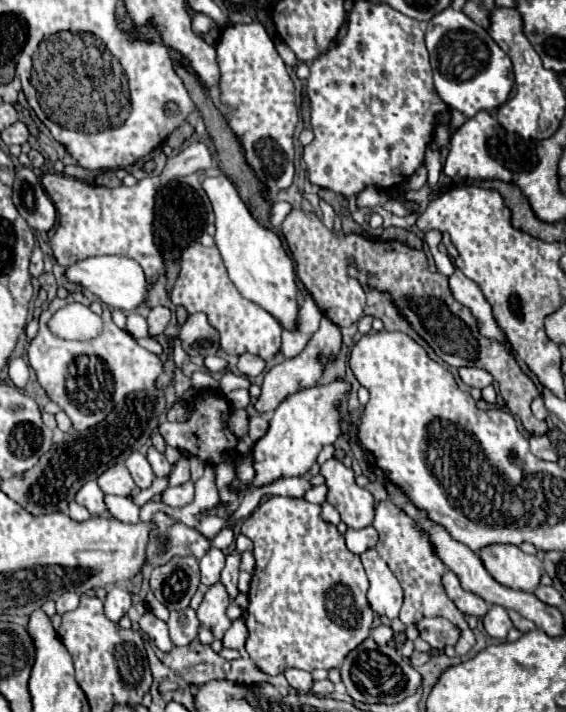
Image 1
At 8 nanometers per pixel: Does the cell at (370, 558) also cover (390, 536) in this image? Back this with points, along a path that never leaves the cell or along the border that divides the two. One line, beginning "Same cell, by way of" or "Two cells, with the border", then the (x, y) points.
Two cells, with the border (375, 549), (377, 554), (387, 562), (387, 566), (389, 566), (391, 572), (395, 574), (403, 587), (404, 602), (399, 617)

